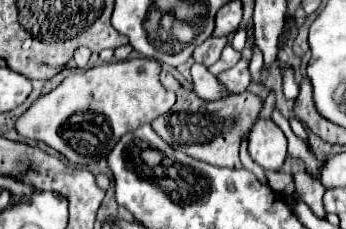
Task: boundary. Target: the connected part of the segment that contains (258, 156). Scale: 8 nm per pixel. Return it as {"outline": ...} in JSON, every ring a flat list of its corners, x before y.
{"outline":[[257,120,249,136,249,154,265,170,281,170,287,158,287,138,273,120]]}

